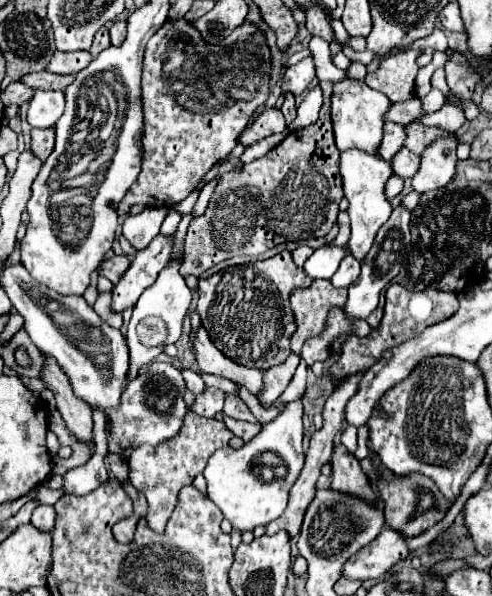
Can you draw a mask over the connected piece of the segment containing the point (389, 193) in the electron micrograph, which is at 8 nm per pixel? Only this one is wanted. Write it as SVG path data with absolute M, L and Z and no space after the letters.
M392 175L386 183L386 199L394 199L402 191L402 185L404 185L404 179L398 175Z

